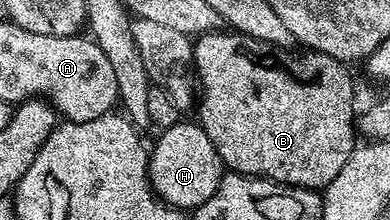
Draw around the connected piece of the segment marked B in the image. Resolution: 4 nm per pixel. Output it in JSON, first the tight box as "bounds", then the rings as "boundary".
{"bounds":[193,28,357,191],"boundary":[[[216,28],[209,34],[198,35],[194,39],[193,74],[197,79],[197,121],[204,132],[213,140],[213,148],[217,148],[217,156],[221,156],[224,167],[237,174],[248,174],[251,178],[268,178],[271,182],[279,182],[282,186],[304,186],[307,190],[322,191],[345,168],[345,160],[349,160],[357,145],[357,110],[351,107],[355,98],[355,86],[351,83],[351,74],[344,63],[338,62],[333,56],[325,56],[316,50],[304,49],[303,54],[290,54],[287,48],[263,48],[260,54],[250,54],[247,50],[239,50],[240,35],[235,32],[222,34]]]}

